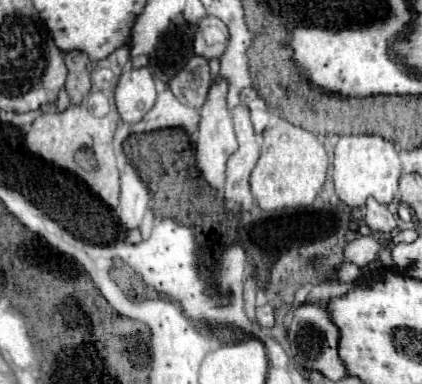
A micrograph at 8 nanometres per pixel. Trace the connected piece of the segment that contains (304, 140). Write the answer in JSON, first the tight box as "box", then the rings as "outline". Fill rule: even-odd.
{"box":[250,120,328,210],"outline":[[[278,120],[276,126],[264,132],[262,152],[250,176],[252,194],[262,210],[280,210],[294,206],[310,206],[322,190],[328,170],[328,156],[324,144],[316,136],[288,120]]]}

